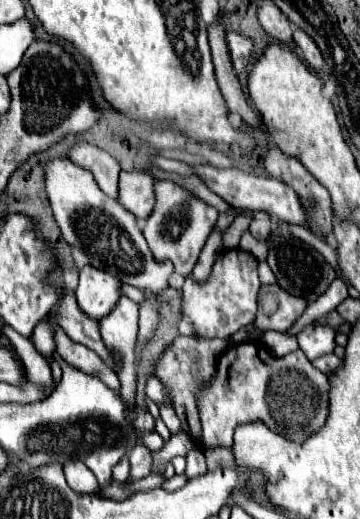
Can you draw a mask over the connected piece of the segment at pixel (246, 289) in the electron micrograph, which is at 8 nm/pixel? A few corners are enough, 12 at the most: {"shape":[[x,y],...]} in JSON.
{"shape":[[220,250],[204,284],[186,278],[196,336],[228,338],[254,322],[258,260]]}

